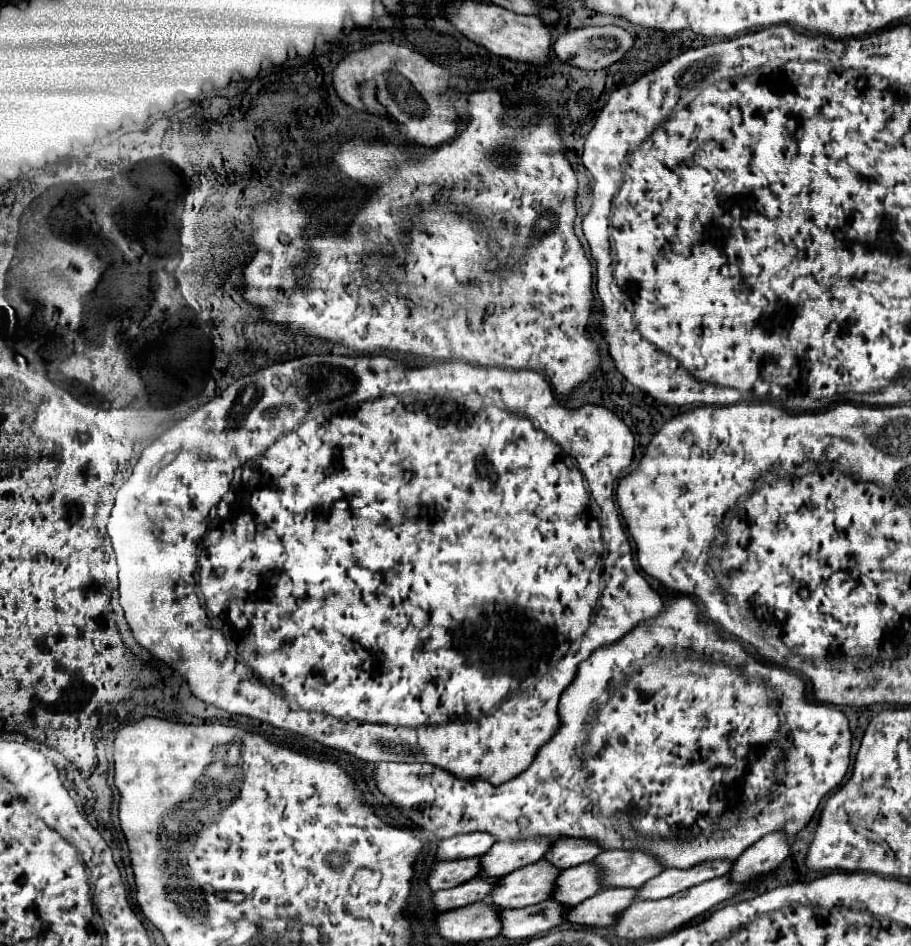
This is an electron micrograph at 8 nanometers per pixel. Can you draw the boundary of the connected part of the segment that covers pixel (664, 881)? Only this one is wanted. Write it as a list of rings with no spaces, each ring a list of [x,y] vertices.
[[[704,861],[690,869],[666,869],[646,885],[638,889],[638,901],[644,899],[664,899],[674,893],[680,893],[684,889],[690,889],[694,885],[700,885],[708,879],[720,877],[730,873],[732,861]]]

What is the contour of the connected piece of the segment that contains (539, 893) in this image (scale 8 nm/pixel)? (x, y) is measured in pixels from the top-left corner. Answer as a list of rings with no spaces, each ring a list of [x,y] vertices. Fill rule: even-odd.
[[[538,861],[526,867],[520,867],[500,879],[500,885],[494,889],[490,901],[500,909],[516,909],[526,905],[536,905],[554,895],[554,881],[562,871],[550,869],[546,861]]]

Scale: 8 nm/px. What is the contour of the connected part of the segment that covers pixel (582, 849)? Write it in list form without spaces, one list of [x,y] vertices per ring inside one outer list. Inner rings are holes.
[[[568,839],[568,841],[556,841],[558,845],[554,845],[544,857],[556,865],[558,869],[570,869],[576,867],[580,863],[592,861],[594,857],[598,857],[598,853],[602,853],[602,845],[598,845],[598,841],[586,841],[586,839]]]

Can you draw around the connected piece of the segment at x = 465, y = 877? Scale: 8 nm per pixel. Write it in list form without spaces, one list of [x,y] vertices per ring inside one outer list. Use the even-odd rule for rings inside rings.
[[[480,857],[462,859],[462,861],[438,861],[432,869],[432,875],[428,879],[432,891],[450,889],[464,881],[470,881],[482,873]]]

